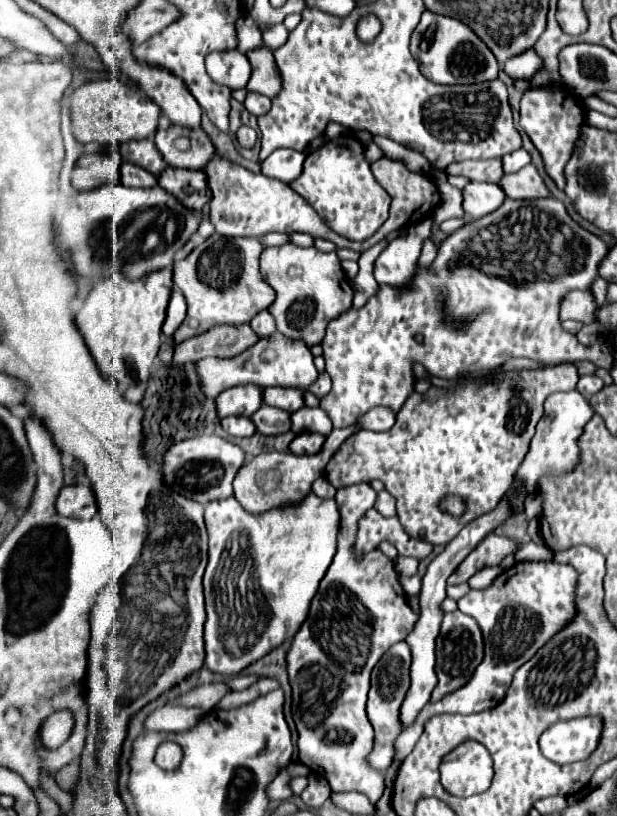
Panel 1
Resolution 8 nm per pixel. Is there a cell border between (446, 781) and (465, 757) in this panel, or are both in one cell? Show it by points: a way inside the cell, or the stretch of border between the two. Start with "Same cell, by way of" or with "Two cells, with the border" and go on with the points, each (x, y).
Same cell, by way of (459, 768)

